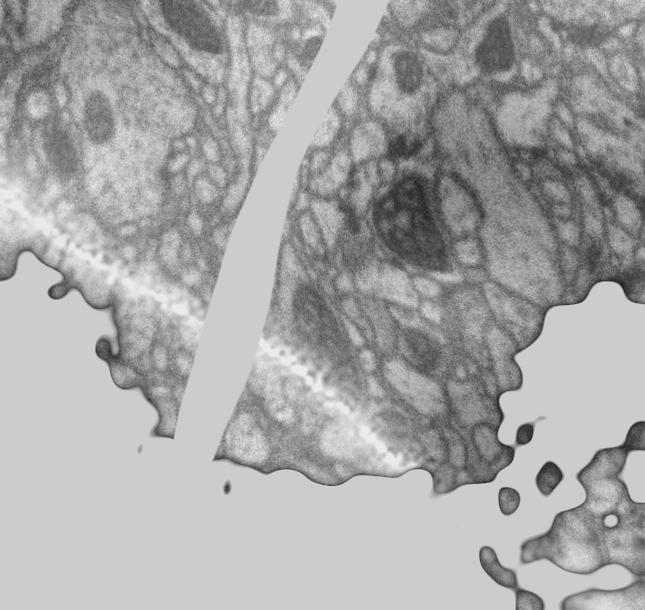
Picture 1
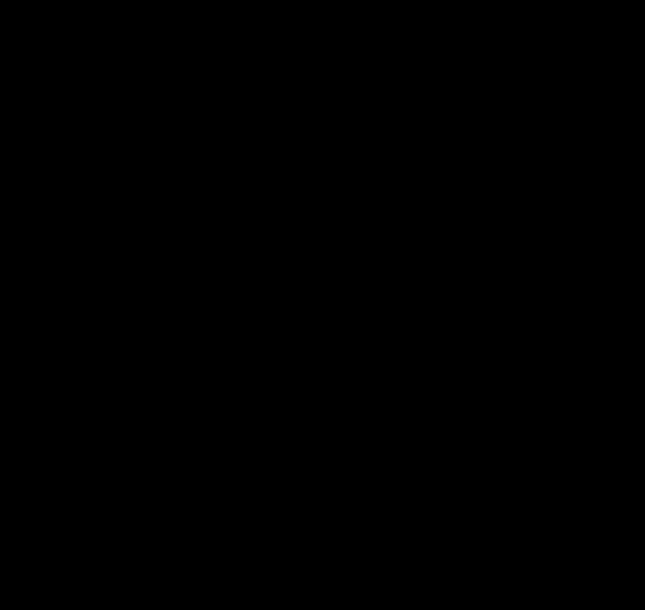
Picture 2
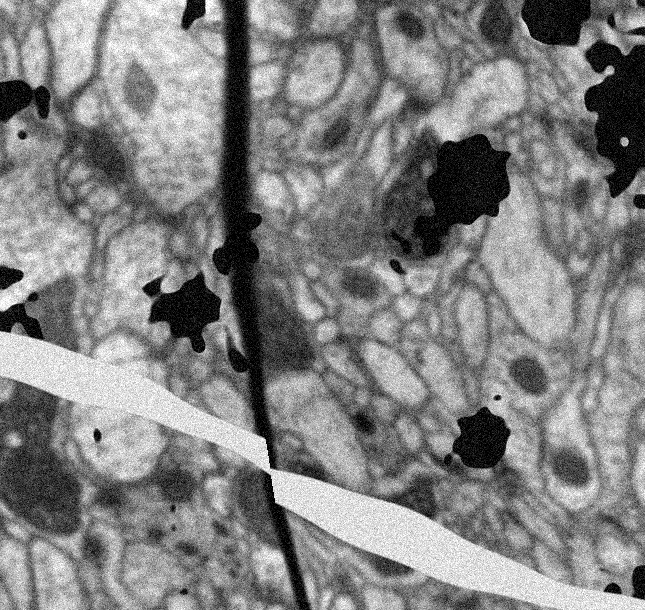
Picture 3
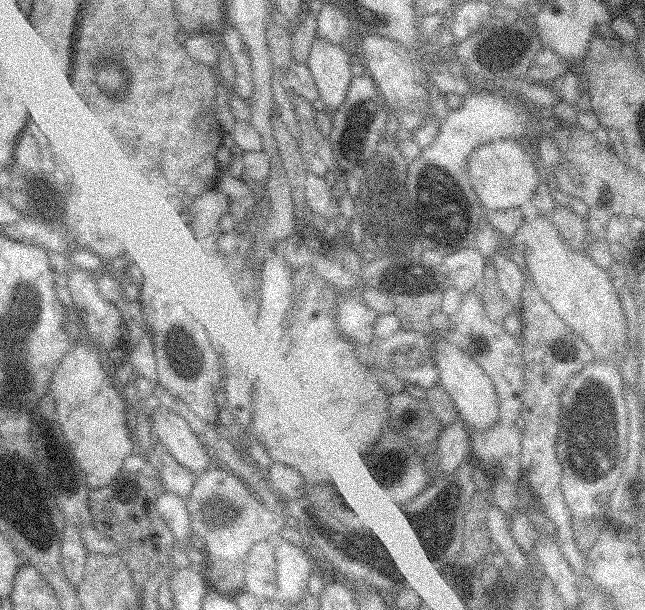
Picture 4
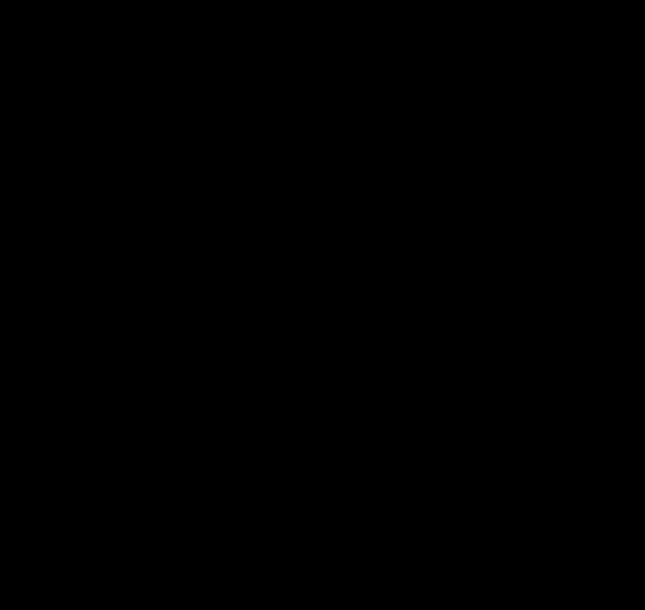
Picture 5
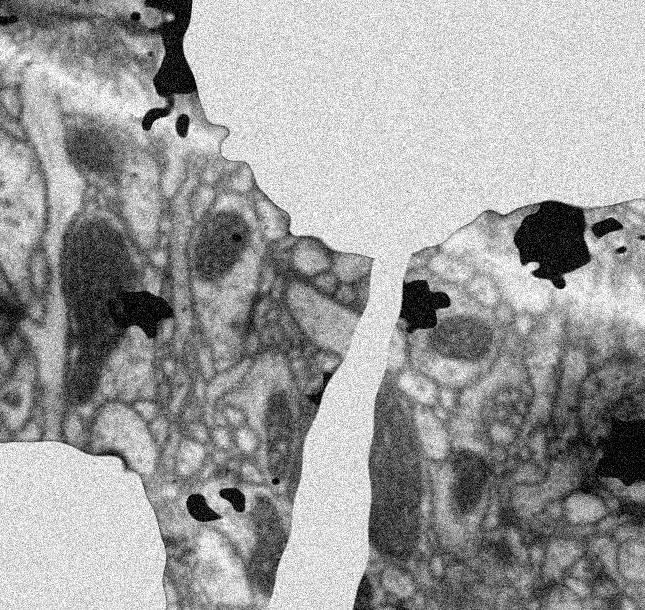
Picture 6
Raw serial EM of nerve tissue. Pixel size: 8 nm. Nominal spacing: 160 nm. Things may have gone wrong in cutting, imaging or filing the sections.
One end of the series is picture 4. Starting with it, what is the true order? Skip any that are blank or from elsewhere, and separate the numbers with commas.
4, 3, 1, 6

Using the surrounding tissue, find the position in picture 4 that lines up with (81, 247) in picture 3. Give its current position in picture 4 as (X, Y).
(30, 270)

